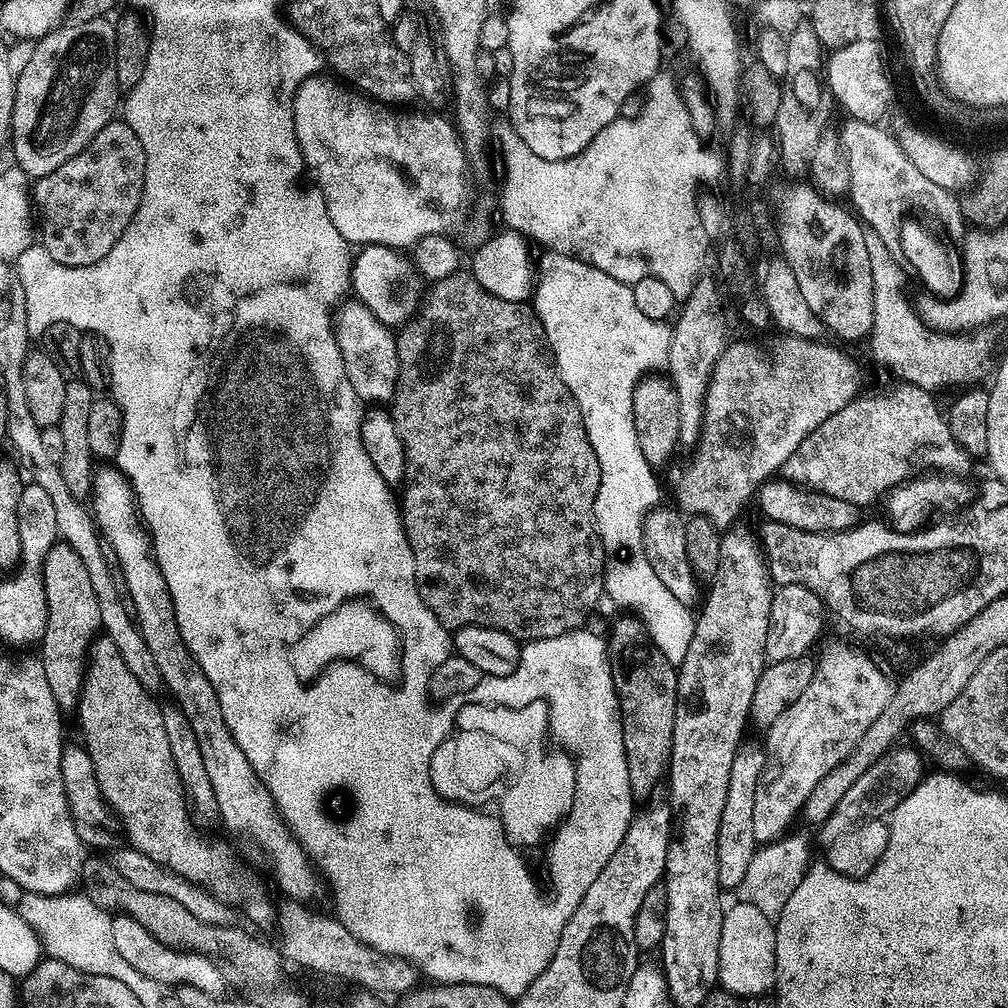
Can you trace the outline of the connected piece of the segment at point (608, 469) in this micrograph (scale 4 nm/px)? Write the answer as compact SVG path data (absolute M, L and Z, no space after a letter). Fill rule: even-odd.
M545 251L543 255L540 260L540 277L535 277L534 280L534 311L544 327L544 339L548 342L556 370L562 382L566 382L584 416L590 446L594 446L594 454L598 454L600 485L592 513L596 515L596 529L604 528L600 541L608 540L608 545L604 547L604 559L616 560L616 572L612 572L612 576L604 576L604 590L607 599L621 604L624 607L621 609L635 610L647 626L658 650L666 654L671 664L679 666L686 658L686 650L690 650L690 638L694 638L696 629L696 616L689 605L678 602L678 598L674 598L674 594L666 590L666 585L658 579L658 574L654 574L654 566L650 566L650 558L646 556L644 520L661 503L660 484L656 481L657 473L646 462L646 458L642 458L642 449L638 447L638 434L634 426L636 387L649 373L659 369L656 367L666 365L667 355L670 354L672 328L663 320L646 318L634 306L631 287L618 282L617 278L610 278L609 274L602 274L602 270L576 260L573 256L549 251Z

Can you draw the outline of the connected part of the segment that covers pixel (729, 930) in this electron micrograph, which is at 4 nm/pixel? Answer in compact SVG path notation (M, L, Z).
M733 905L724 913L722 942L718 942L718 984L731 996L760 998L776 987L776 929L757 906Z

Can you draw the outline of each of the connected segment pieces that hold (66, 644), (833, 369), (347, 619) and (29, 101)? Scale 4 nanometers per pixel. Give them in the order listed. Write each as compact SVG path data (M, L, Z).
M57 542L50 547L43 564L43 576L48 617L38 655L44 662L46 682L59 707L75 709L80 703L80 688L84 685L88 646L101 631L98 598L94 598L90 574L86 574L82 558L78 558L68 544Z
M789 335L772 352L776 364L766 364L750 344L729 343L713 368L705 395L703 432L686 474L680 482L677 505L689 515L708 516L721 530L729 529L760 485L783 469L784 463L830 414L838 414L858 395L856 364L827 342Z
M349 602L338 606L330 614L326 614L302 638L298 638L288 649L288 661L294 666L294 674L298 679L311 682L324 671L328 665L339 660L350 660L361 664L376 679L392 682L402 672L402 640L395 626L386 619L371 603Z
M108 18L98 20L82 20L79 22L68 22L63 26L57 26L48 32L40 40L31 45L32 53L24 64L24 69L19 69L16 76L16 93L14 94L14 110L12 111L12 135L10 137L10 153L14 159L15 167L23 170L30 178L39 178L50 174L50 170L58 170L62 162L70 162L74 154L78 154L117 115L118 101L121 99L122 90L118 86L118 74L116 73L116 24Z

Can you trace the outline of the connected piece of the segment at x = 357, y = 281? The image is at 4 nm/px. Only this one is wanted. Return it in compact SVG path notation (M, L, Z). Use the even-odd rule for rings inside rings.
M366 244L355 253L352 261L351 291L355 299L373 312L374 318L387 326L403 326L419 312L426 296L426 281L407 255L395 248L387 248L385 244Z

